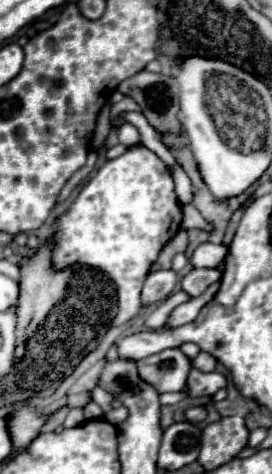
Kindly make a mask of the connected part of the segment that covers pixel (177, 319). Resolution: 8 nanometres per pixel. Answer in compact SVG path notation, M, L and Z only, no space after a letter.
M214 283L212 287L208 287L200 297L194 297L194 299L190 299L188 303L182 303L182 305L178 305L174 311L172 311L172 315L168 317L168 323L166 323L166 327L180 327L180 325L186 325L186 323L190 323L190 321L194 321L196 319L196 315L200 313L200 309L216 295L216 291L218 291L218 283Z

